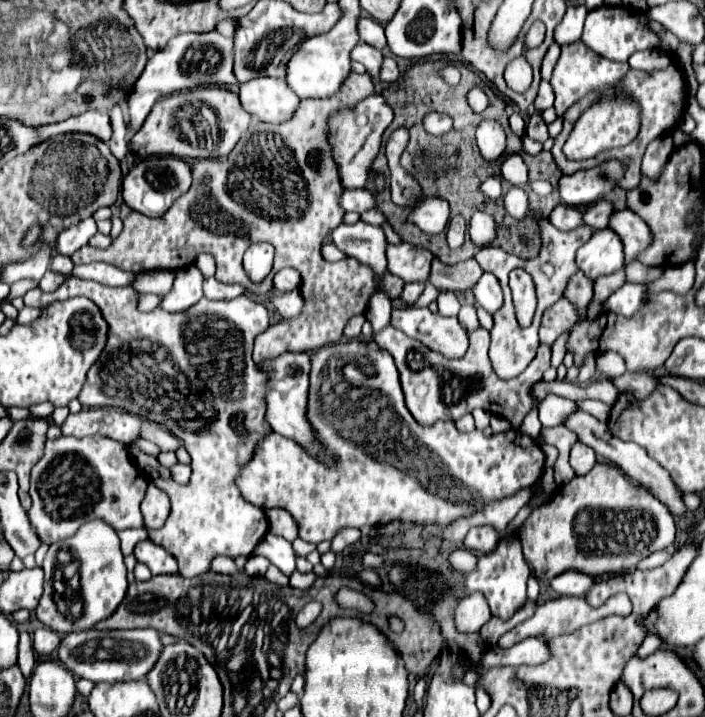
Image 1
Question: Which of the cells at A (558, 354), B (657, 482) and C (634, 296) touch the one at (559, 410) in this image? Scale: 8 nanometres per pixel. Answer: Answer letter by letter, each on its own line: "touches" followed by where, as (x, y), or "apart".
A: apart
B: touches (568, 416)
C: apart

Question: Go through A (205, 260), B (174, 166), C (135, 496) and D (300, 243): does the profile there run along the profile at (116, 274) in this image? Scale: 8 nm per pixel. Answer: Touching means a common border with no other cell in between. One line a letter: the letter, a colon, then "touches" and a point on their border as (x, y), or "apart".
A: apart
B: apart
C: apart
D: touches (109, 264)

